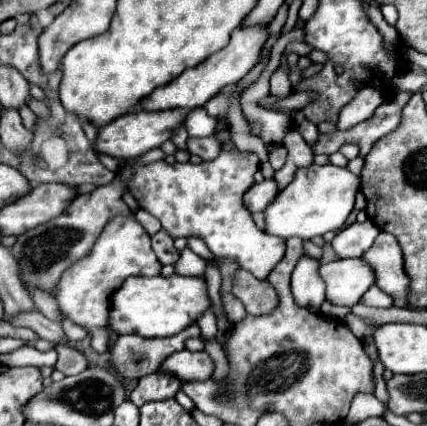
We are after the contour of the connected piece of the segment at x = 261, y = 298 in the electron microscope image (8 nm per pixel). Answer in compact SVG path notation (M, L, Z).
M239 270L235 274L233 282L233 294L245 304L247 312L253 316L271 314L277 308L277 292L273 292L273 286L269 282L257 280L247 270Z

